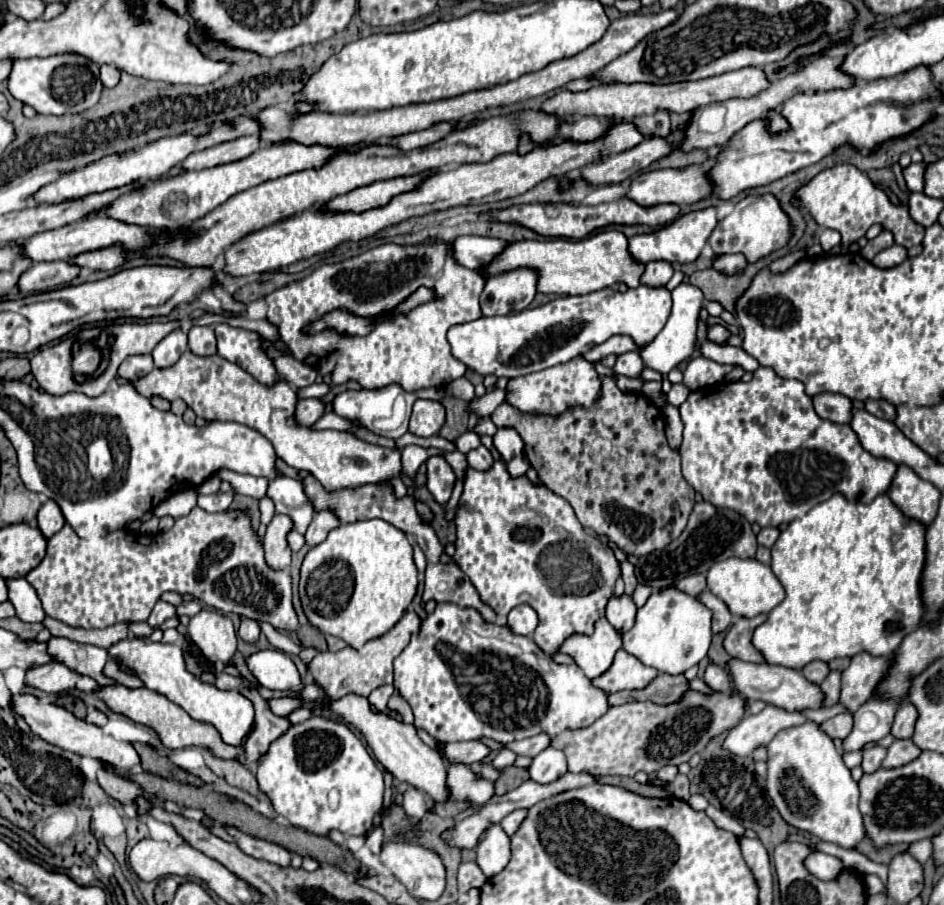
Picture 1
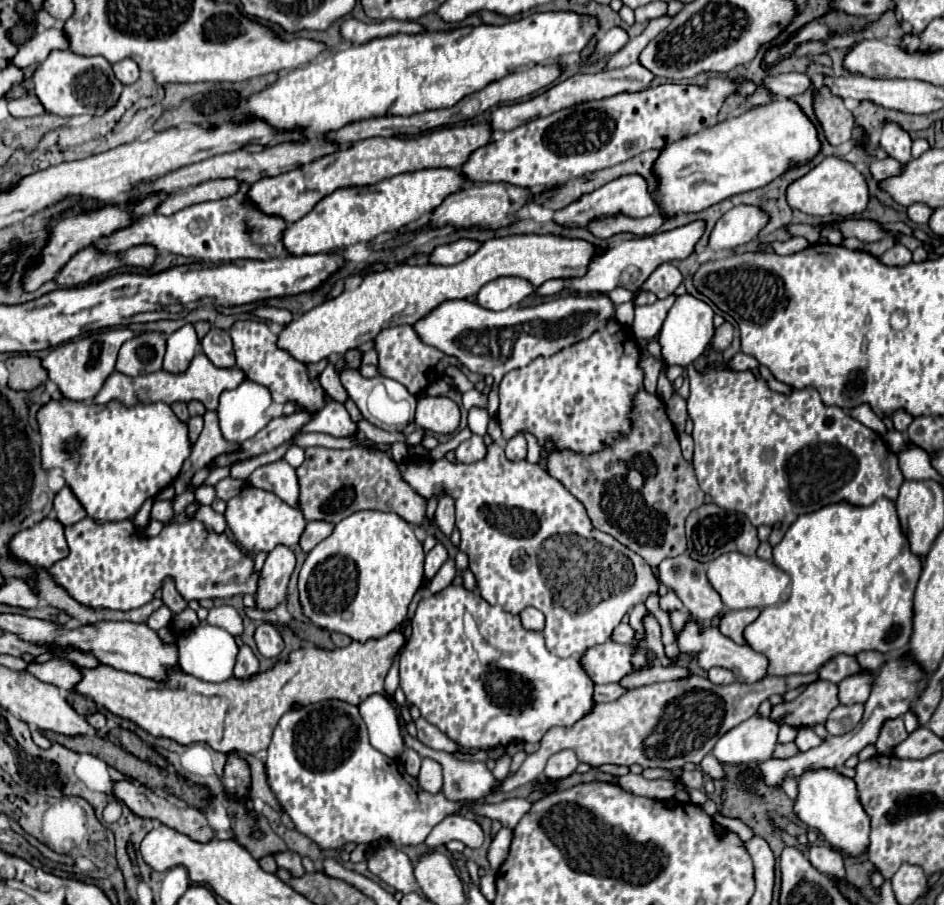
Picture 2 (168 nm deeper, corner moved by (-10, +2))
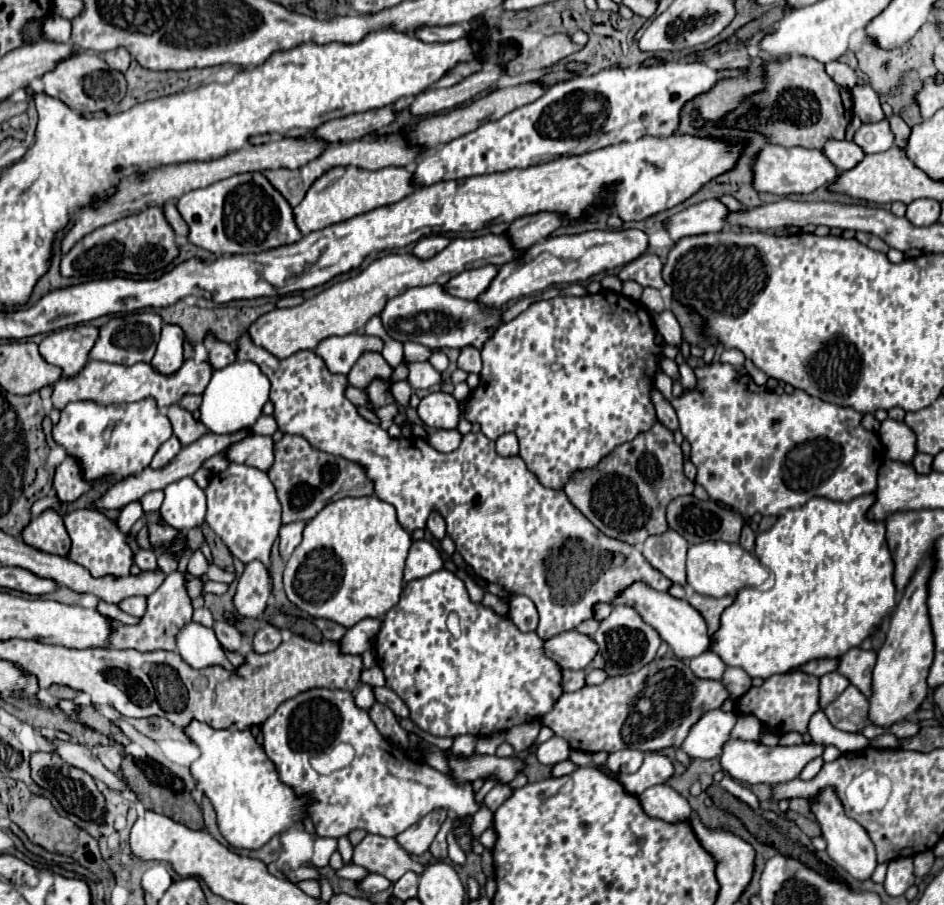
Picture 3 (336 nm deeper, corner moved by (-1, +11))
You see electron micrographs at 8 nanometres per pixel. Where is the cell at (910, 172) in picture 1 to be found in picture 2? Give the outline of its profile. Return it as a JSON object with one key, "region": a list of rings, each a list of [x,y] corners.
{"region":[[[883,158],[883,160],[871,160],[869,162],[869,170],[871,170],[871,176],[875,180],[883,180],[883,178],[895,176],[895,174],[901,172],[901,168],[903,168],[903,164],[899,164],[893,158]]]}

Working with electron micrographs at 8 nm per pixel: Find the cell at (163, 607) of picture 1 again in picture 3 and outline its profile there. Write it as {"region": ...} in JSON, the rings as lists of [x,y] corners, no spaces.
{"region":[[[130,597],[118,605],[124,613],[132,617],[142,617],[146,613],[146,597]]]}

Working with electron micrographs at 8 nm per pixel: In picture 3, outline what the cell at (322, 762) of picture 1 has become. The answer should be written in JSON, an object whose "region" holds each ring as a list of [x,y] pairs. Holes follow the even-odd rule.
{"region":[[[310,689],[284,701],[284,705],[280,705],[262,725],[262,739],[264,739],[264,751],[268,759],[276,765],[280,781],[288,785],[296,793],[296,797],[308,797],[304,811],[306,817],[314,823],[318,837],[338,839],[354,829],[364,829],[368,833],[382,837],[396,837],[434,809],[448,809],[454,811],[460,819],[466,819],[472,817],[480,807],[488,807],[494,813],[512,795],[512,789],[506,783],[500,783],[484,797],[482,803],[478,803],[474,797],[472,783],[458,783],[450,775],[432,769],[426,761],[412,761],[404,749],[396,749],[388,739],[384,739],[378,733],[368,713],[360,711],[354,705],[354,697],[350,691]],[[312,743],[348,743],[354,747],[356,757],[348,767],[330,775],[320,775],[310,763]]]}

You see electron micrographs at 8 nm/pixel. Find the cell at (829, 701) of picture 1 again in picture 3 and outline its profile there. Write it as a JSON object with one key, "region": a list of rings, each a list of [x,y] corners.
{"region":[[[786,673],[786,675],[772,675],[770,679],[764,681],[760,687],[752,687],[742,699],[736,703],[736,713],[752,713],[756,715],[764,727],[770,733],[780,735],[788,731],[798,731],[804,733],[808,727],[810,717],[820,711],[820,691],[818,691],[818,677],[806,675],[806,673]]]}

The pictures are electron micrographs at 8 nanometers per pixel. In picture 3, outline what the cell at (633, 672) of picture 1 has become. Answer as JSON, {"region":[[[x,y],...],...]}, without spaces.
{"region":[[[568,631],[566,635],[556,635],[546,641],[546,655],[550,655],[564,669],[586,669],[598,655],[598,643],[590,635],[578,631]]]}

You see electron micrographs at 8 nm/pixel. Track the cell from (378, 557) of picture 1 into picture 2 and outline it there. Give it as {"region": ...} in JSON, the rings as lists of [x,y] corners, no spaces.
{"region":[[[353,512],[337,522],[333,532],[307,554],[299,572],[301,610],[315,626],[347,634],[357,642],[381,638],[395,630],[407,616],[407,606],[423,580],[423,558],[425,552],[413,528],[395,512]]]}

